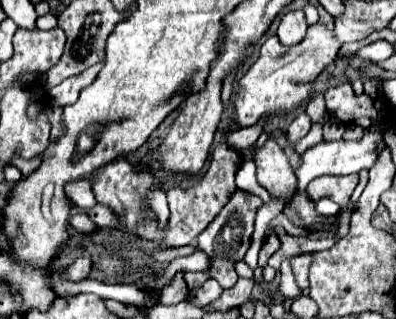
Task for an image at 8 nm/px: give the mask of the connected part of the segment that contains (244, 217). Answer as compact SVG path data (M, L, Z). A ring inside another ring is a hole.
M236 191L230 201L226 203L226 207L222 209L222 213L208 225L206 231L202 231L198 235L198 249L204 251L210 259L210 267L208 271L198 271L198 273L186 273L184 279L188 283L188 289L196 289L200 285L204 285L204 281L208 279L216 279L220 283L222 289L230 289L236 285L238 281L238 273L234 271L234 263L242 261L246 251L250 249L252 243L252 231L254 231L254 219L256 219L256 211L262 207L262 199L252 195L252 193L244 193L244 191Z

